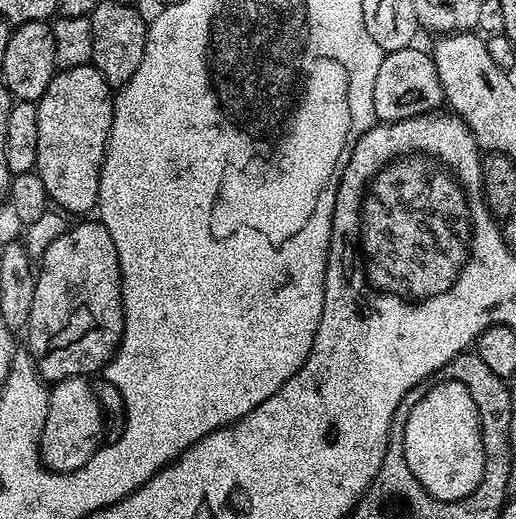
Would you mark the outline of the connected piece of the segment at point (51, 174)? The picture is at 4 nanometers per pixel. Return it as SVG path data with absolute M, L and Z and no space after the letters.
M91 63L79 64L73 68L65 68L57 71L52 77L52 81L46 86L44 93L40 95L39 100L35 101L36 108L36 158L34 173L38 178L42 180L42 184L45 186L45 194L47 199L57 204L60 208L65 208L68 212L88 212L97 207L98 201L96 199L97 188L100 185L100 162L103 159L104 149L106 147L108 139L108 130L112 125L112 102L114 99L113 93L110 91L110 85L107 80L104 79L104 75L93 68Z

